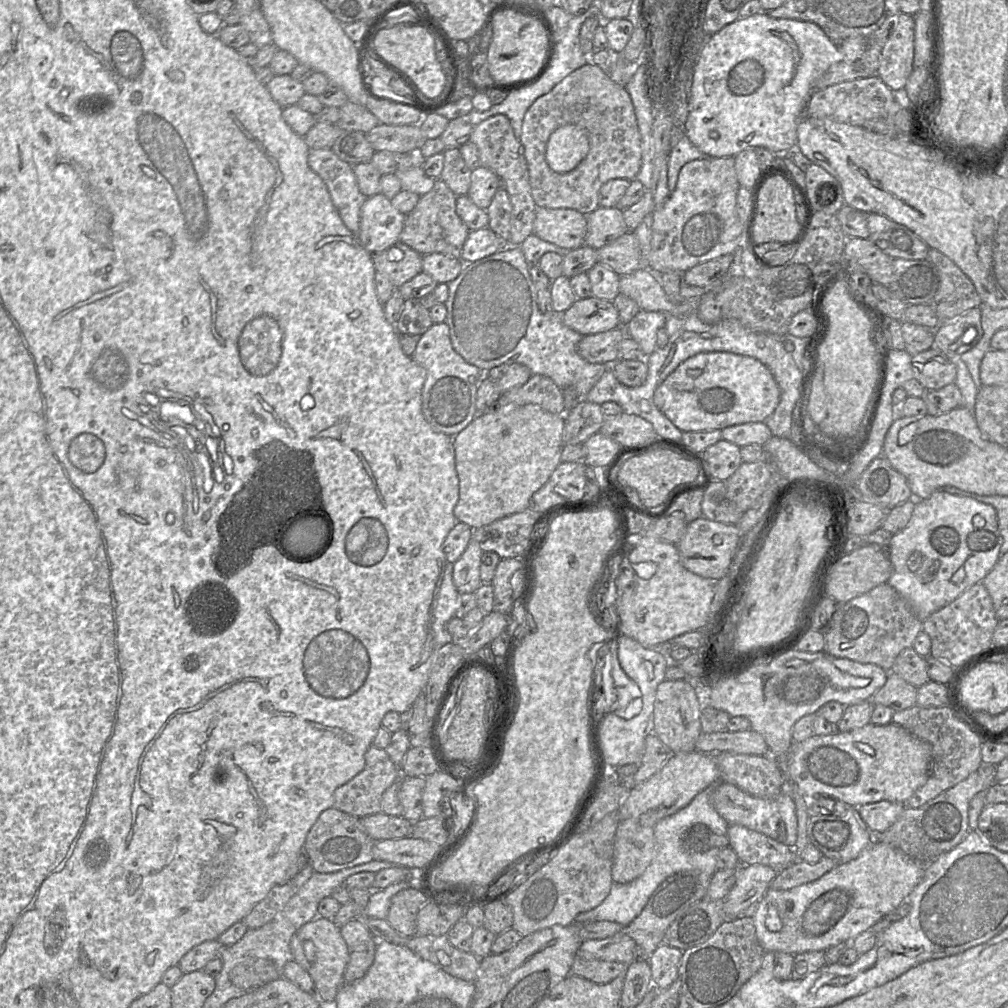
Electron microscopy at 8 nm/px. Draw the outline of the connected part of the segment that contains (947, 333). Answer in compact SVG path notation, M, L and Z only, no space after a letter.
M980 307L972 308L935 328L934 348L960 356L975 347L983 336Z

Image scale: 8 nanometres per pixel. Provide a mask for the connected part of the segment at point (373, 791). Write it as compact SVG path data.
M371 745L365 753L364 769L334 791L333 807L357 818L380 813L383 793L400 778L400 768L393 763L386 750Z

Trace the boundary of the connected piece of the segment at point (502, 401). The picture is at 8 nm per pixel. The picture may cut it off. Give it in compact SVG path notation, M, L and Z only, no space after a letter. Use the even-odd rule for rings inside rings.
M534 374L520 386L501 393L496 406L536 404L556 415L564 415L566 404L562 390L547 376Z

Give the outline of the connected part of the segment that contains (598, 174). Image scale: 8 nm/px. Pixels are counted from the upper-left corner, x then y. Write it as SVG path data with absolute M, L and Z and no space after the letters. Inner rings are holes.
M590 60L532 103L525 112L519 142L524 149L531 196L537 207L568 208L588 215L599 207L598 193L603 184L616 178L634 180L641 167L641 136L631 97L624 85L614 82L609 77L606 68L602 68ZM569 124L576 125L586 131L589 152L572 171L557 173L551 170L546 162L546 144L553 131Z

